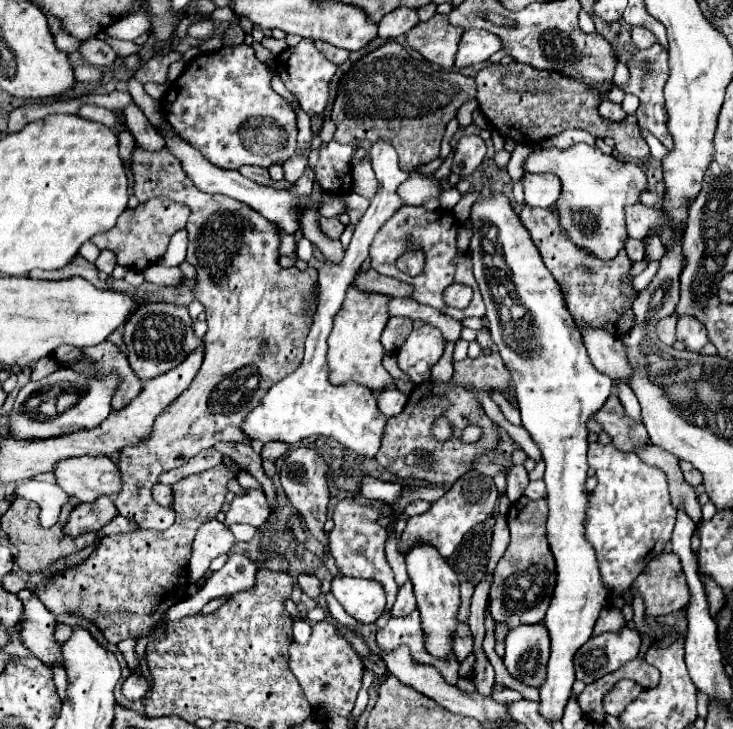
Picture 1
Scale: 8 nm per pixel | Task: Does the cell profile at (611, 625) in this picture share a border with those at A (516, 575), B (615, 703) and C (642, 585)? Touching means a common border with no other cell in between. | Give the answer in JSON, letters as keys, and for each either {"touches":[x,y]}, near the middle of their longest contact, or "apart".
{"A":"apart","B":"apart","C":"apart"}

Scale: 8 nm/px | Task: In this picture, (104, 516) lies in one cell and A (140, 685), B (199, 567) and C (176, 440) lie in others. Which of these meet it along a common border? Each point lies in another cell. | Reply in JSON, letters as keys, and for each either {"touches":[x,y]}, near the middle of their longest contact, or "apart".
{"A":"apart","B":"apart","C":{"touches":[115,507]}}

